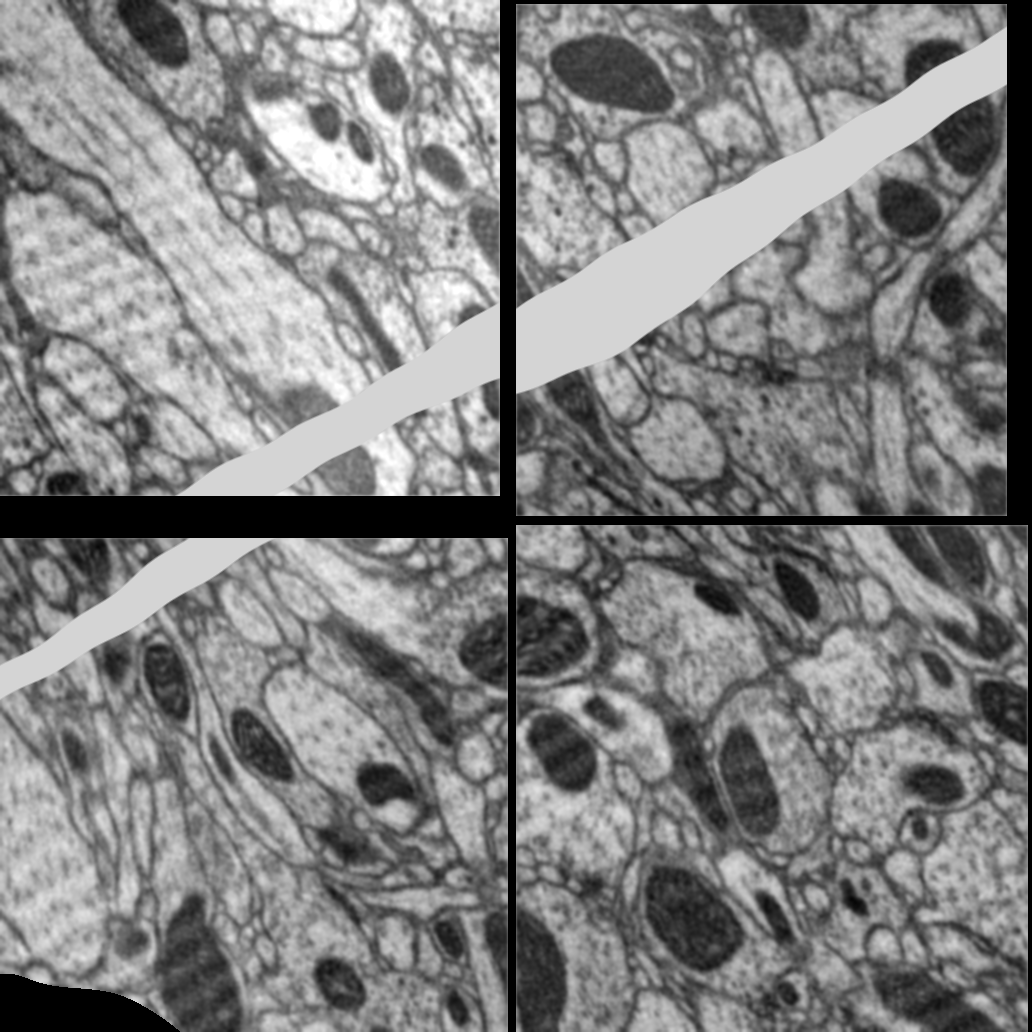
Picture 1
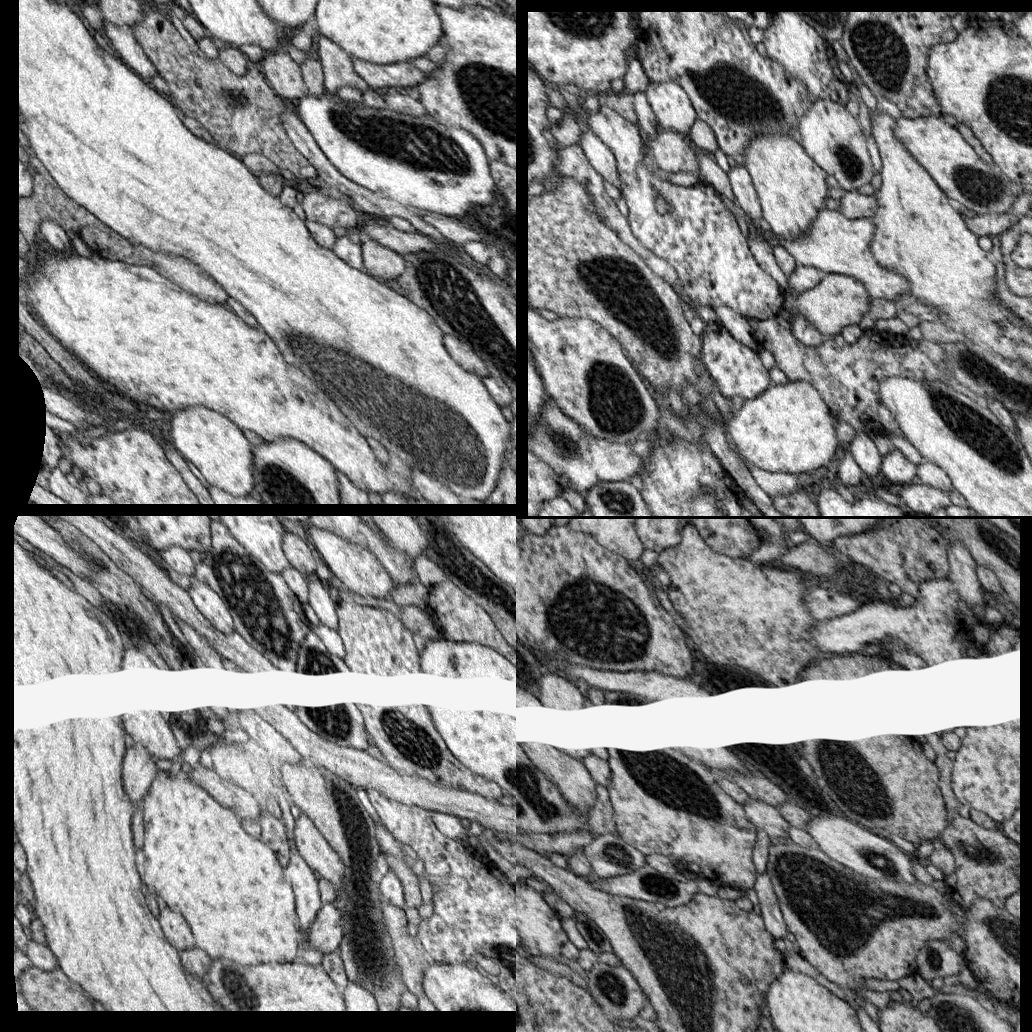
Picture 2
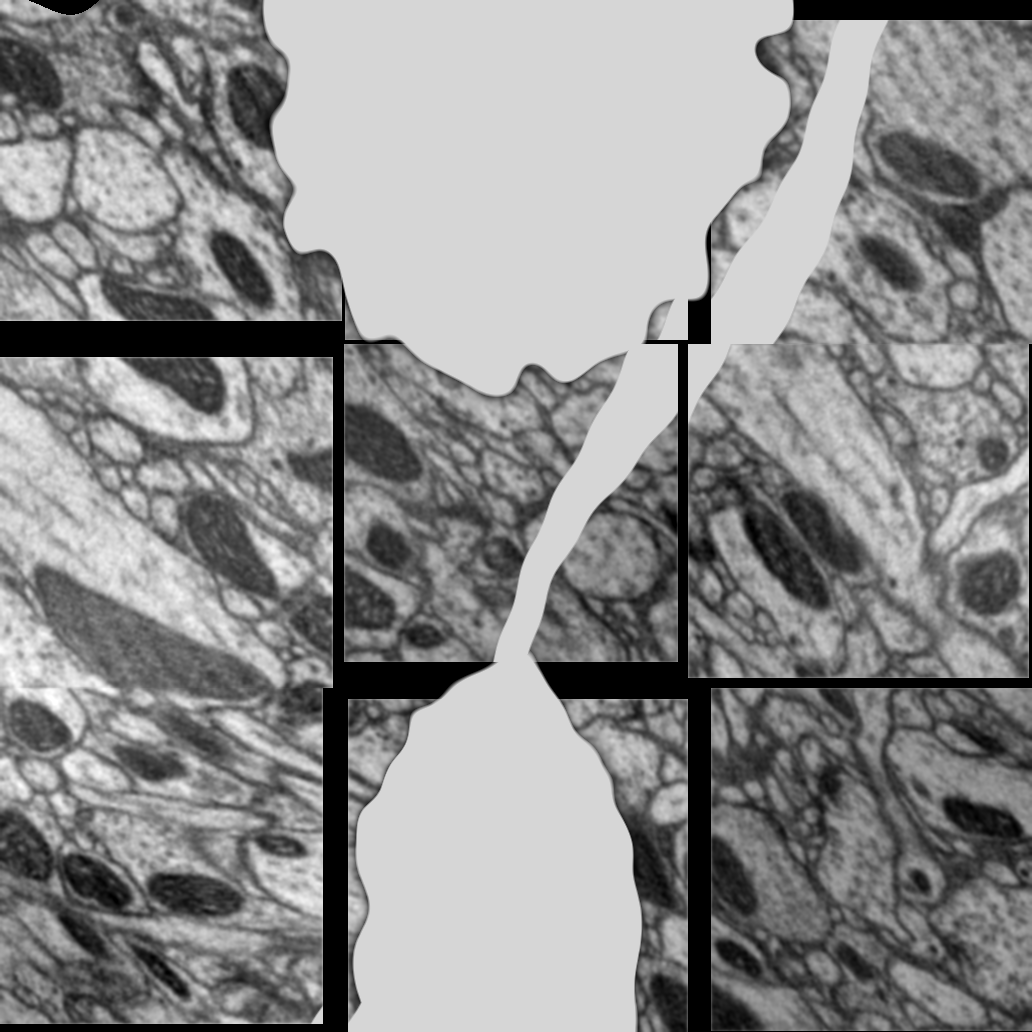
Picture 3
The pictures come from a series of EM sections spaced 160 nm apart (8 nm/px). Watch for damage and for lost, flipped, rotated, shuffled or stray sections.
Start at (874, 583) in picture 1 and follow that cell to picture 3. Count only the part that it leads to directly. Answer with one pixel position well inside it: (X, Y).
(812, 751)

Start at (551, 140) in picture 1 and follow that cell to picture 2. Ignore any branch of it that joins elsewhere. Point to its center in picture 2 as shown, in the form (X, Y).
(673, 152)

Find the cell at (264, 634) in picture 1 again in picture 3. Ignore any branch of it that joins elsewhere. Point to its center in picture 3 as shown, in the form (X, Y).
(84, 767)

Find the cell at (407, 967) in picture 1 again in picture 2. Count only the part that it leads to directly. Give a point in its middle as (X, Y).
(542, 935)

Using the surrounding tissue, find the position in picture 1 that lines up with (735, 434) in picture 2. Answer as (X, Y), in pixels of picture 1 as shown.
(608, 437)

